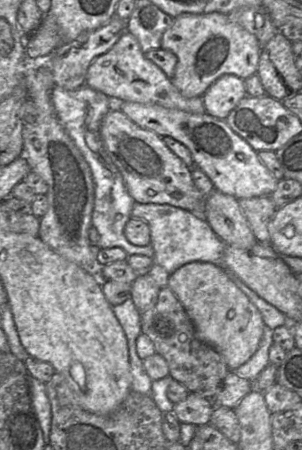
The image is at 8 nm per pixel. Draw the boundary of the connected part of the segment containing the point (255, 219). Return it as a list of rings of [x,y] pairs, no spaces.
[[[270,196],[238,199],[255,238],[258,242],[270,244],[269,224],[278,209]]]

